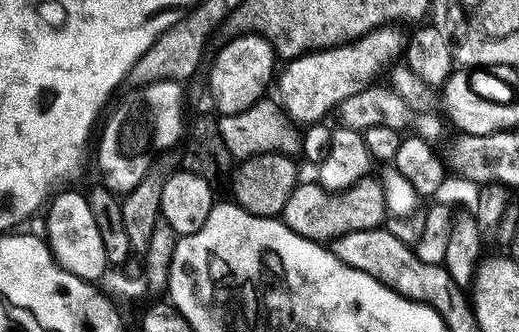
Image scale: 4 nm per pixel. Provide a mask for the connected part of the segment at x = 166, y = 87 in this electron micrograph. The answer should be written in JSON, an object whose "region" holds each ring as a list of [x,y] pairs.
{"region":[[[144,81],[142,83],[136,84],[135,89],[131,89],[127,94],[124,95],[123,98],[120,99],[119,102],[116,100],[114,102],[115,110],[112,111],[111,114],[108,112],[106,114],[105,120],[102,122],[103,125],[103,134],[99,137],[99,173],[101,176],[102,184],[106,185],[108,189],[111,190],[112,193],[116,195],[122,195],[124,193],[128,193],[129,191],[133,191],[137,187],[137,183],[141,183],[141,179],[145,179],[148,173],[152,172],[153,166],[151,165],[155,161],[155,152],[158,149],[171,149],[175,145],[175,140],[182,138],[185,133],[185,121],[183,125],[183,88],[184,86],[177,81]]]}

